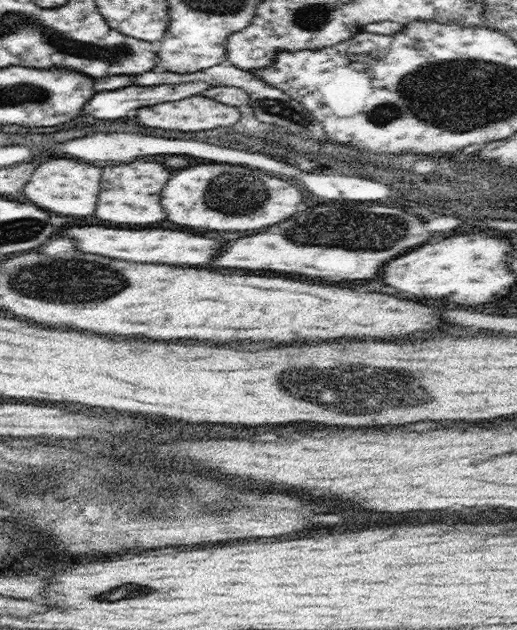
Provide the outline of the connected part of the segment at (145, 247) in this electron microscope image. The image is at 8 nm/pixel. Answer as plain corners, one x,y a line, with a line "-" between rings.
69,226
65,228
63,236
71,238
75,242
77,250
91,252
91,254
103,254
127,262
145,262
145,264
207,264
211,258
219,252
223,242
211,240
205,236
195,236
189,232
177,232
177,230
123,230
123,228
105,228
105,226

